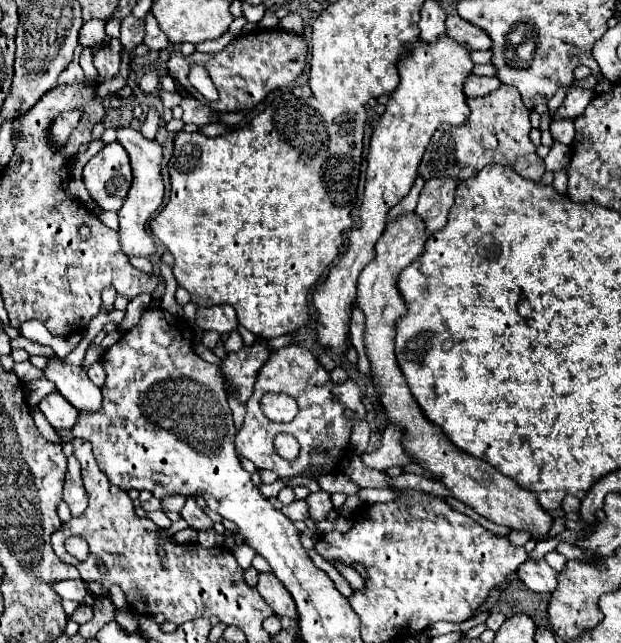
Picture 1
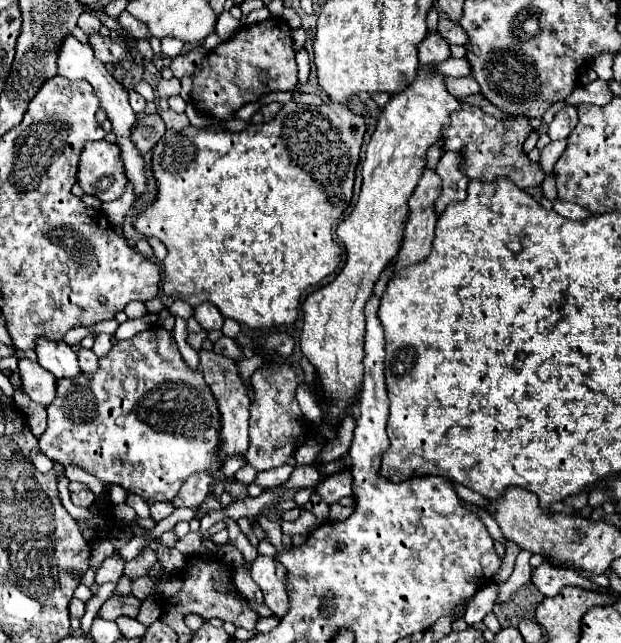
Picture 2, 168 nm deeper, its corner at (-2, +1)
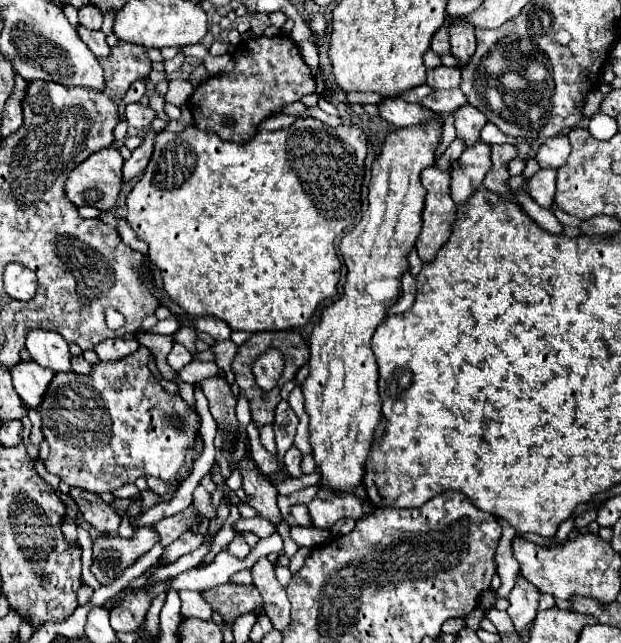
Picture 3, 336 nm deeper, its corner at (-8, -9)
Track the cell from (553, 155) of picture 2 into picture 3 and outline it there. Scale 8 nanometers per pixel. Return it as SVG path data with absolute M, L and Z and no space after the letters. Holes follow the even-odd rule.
M539 170L533 178L527 182L529 196L543 208L553 208L555 198L555 170Z

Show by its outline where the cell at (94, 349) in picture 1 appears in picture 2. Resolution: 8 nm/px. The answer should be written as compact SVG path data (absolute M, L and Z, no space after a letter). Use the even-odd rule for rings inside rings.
M99 334L99 336L95 338L95 346L93 346L91 350L101 358L101 356L105 356L105 354L111 350L113 344L115 344L115 338L113 338L111 334Z

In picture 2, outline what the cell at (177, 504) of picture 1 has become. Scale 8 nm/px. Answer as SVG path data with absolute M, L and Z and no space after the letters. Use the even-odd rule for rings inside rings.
M153 502L153 504L151 504L151 518L159 522L159 520L167 518L173 510L175 510L173 502Z

